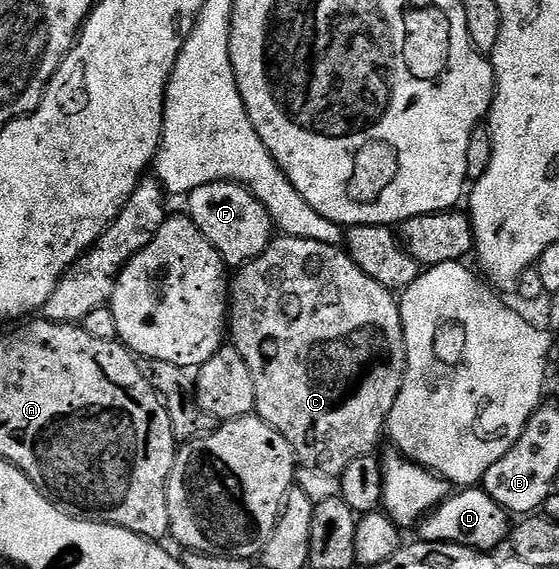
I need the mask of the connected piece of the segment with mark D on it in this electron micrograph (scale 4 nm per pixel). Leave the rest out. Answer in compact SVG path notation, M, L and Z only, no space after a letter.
M480 487L463 488L449 494L439 505L435 506L420 520L416 533L421 542L452 543L463 547L474 548L476 551L490 553L510 533L509 514Z

